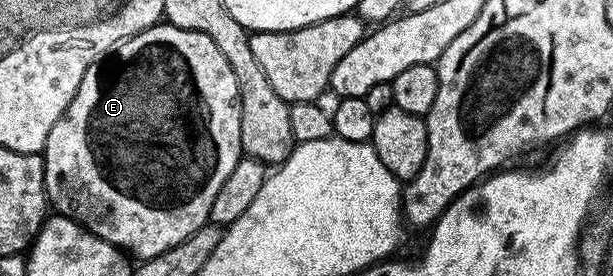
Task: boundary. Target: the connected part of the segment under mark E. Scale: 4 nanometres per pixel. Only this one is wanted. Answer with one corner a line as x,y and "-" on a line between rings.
160,23
125,39
107,57
102,57
89,71
85,71
85,79
81,79
81,87
77,87
77,95
73,95
73,103
57,119
53,131
49,131
47,145
43,148
42,158
45,167
45,191
50,208
60,217
73,219
83,225
93,235
105,239
110,245
118,245
124,253
135,259
146,259
153,255
161,255
161,251
169,251
169,247
177,247
193,231
208,224
213,198
221,191
221,183
229,179
229,171
237,167
243,153
241,147
241,107
239,106
239,88
237,75
233,75
233,67
229,67
225,55
217,48
217,43
209,39
209,35
199,33
195,29
182,29
176,25

